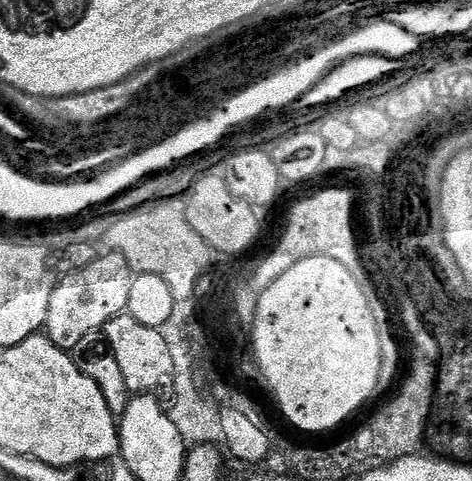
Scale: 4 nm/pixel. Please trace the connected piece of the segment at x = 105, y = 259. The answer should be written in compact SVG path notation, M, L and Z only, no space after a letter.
M113 251L103 252L92 263L88 263L88 267L63 276L52 291L44 326L45 336L56 343L56 347L67 351L77 350L83 342L93 338L90 336L97 329L98 332L105 330L106 324L126 312L135 276L128 259Z

